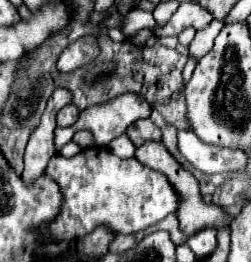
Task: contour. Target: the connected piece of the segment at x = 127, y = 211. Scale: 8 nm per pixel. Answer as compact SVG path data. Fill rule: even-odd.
M87 147L73 157L53 155L45 173L59 185L63 203L59 215L51 223L43 223L37 231L45 239L77 241L93 229L105 225L117 235L141 231L159 223L177 209L177 193L163 173L153 171L137 161L137 157L121 159L107 147Z

